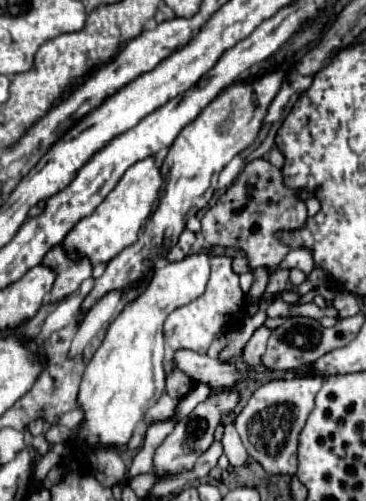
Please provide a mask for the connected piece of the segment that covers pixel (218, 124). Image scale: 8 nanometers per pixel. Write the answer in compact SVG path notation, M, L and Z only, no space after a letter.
M278 66L278 70L274 70L274 74L266 74L266 78L246 78L228 86L222 94L218 94L216 100L210 102L210 106L206 106L200 112L200 116L192 124L188 124L178 134L162 164L164 184L160 198L154 206L152 216L140 230L138 242L128 246L108 262L106 272L100 278L96 278L92 292L84 298L82 310L90 310L106 292L124 290L134 280L142 278L150 270L150 258L164 258L166 252L178 242L178 236L182 234L186 220L210 202L212 194L218 188L218 176L224 170L224 166L258 138L258 132L264 124L272 100L276 98L282 84L288 80L286 68L288 66Z

